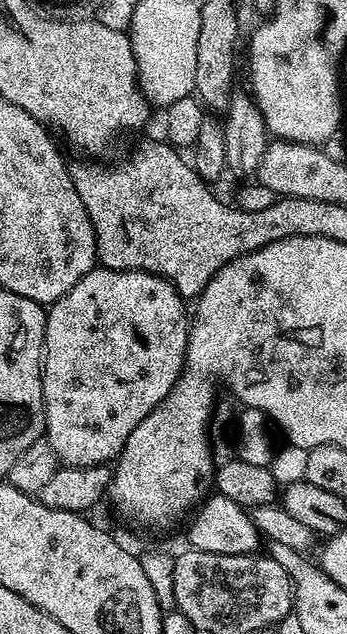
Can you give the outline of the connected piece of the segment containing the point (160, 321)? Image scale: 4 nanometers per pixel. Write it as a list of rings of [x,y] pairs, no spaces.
[[[95,267],[67,295],[48,306],[45,315],[45,351],[43,354],[43,368],[41,371],[41,382],[43,383],[43,395],[45,396],[45,431],[44,436],[51,443],[58,462],[61,465],[77,465],[91,467],[92,465],[103,465],[112,462],[119,454],[121,448],[127,443],[127,435],[151,415],[159,403],[175,387],[179,379],[181,369],[185,366],[185,352],[187,351],[187,339],[189,338],[189,326],[191,324],[190,314],[185,313],[186,302],[177,293],[177,289],[166,277],[160,277],[154,273],[144,273],[134,269],[106,269]]]

